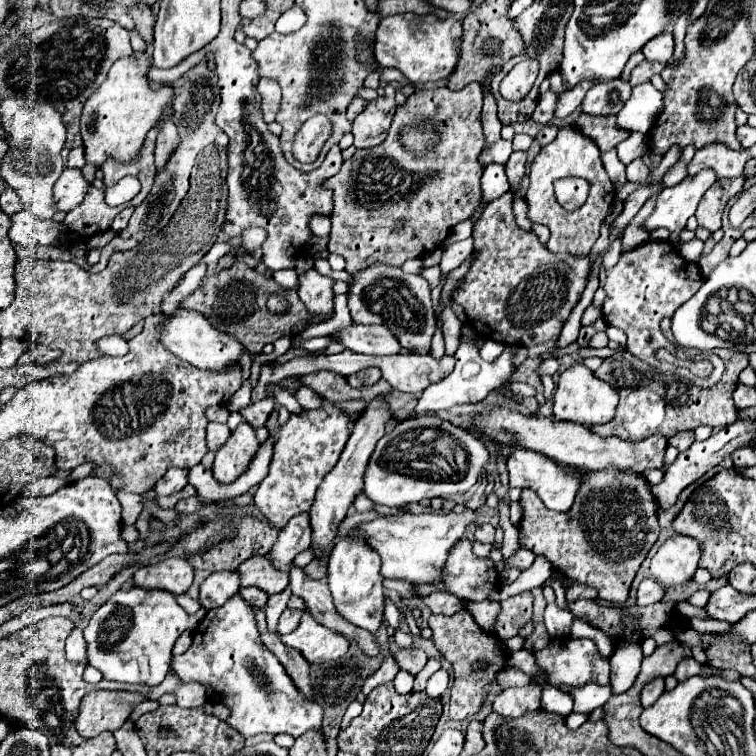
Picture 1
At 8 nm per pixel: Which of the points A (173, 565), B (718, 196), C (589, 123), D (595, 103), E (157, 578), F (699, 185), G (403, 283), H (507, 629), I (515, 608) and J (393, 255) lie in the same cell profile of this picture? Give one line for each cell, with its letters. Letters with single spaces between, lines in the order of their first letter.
A E
B
C
D
F
G
H I
J

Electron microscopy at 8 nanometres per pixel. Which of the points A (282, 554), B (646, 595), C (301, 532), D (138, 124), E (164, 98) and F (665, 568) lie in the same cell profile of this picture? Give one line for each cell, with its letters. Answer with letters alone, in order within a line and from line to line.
A C
B
D E
F

